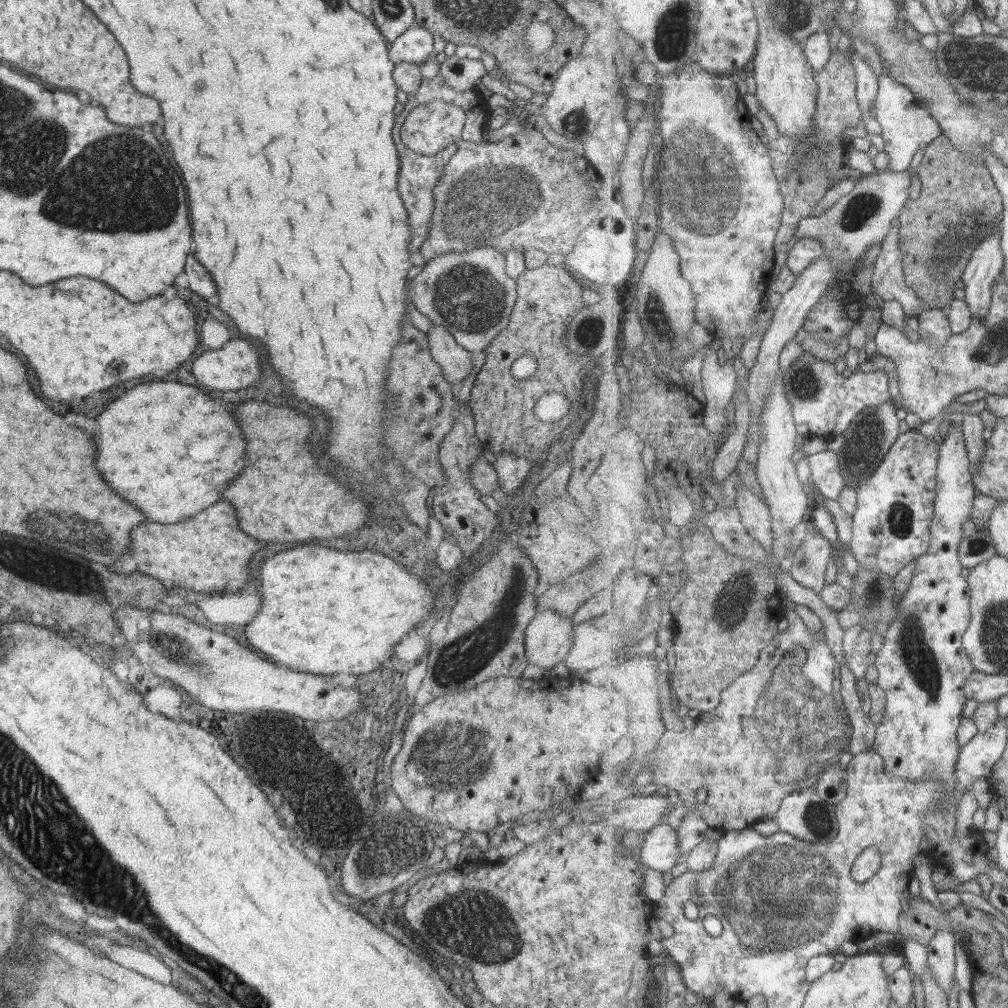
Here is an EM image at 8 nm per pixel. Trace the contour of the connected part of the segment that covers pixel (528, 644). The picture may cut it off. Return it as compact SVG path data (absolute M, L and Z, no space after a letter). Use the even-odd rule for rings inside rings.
M543 608L536 610L534 618L529 622L525 632L525 654L528 664L535 664L545 670L546 673L552 666L562 662L571 650L572 632L575 636L576 624L556 624L556 610Z

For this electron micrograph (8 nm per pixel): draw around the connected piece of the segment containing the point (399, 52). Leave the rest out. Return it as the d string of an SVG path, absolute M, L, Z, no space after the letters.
M415 24L388 44L390 60L422 64L434 56L433 35Z

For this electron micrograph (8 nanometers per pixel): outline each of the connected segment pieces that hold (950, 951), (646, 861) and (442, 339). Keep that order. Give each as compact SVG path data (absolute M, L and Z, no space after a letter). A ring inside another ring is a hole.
M940 929L934 940L928 945L932 969L936 971L940 984L951 993L956 986L956 968L958 968L958 948L956 933L952 929Z
M667 822L641 835L639 857L644 866L663 873L674 870L674 866L683 861L680 858L680 836L679 829Z
M432 324L427 334L432 359L442 368L444 380L457 390L474 368L473 352L460 346L440 325Z

